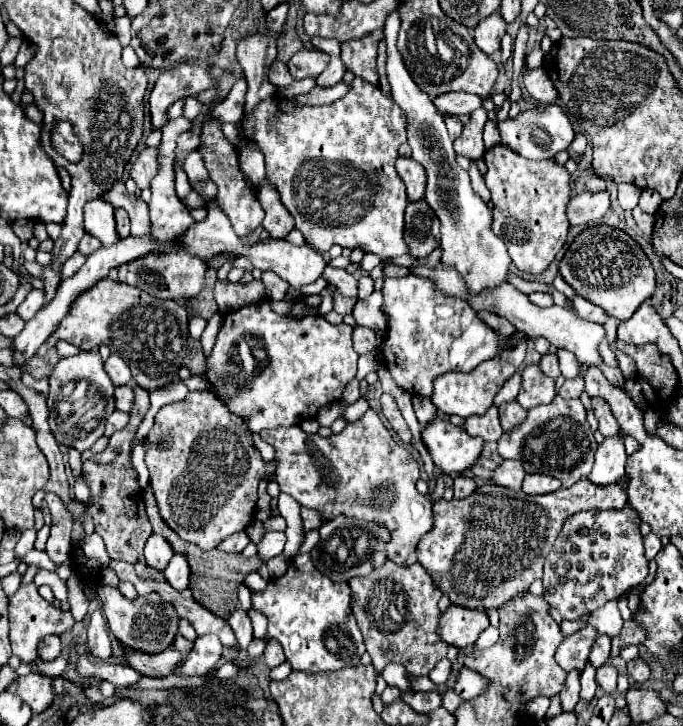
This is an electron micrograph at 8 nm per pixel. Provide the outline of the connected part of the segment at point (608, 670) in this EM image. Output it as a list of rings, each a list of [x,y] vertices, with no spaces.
[[[603,665],[597,669],[597,683],[605,693],[613,693],[617,689],[617,669],[613,665]]]

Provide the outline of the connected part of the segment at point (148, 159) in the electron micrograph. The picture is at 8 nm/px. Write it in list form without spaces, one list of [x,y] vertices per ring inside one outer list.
[[[145,147],[137,161],[133,163],[133,169],[131,169],[131,177],[135,179],[137,187],[139,189],[147,189],[151,179],[155,177],[155,171],[159,171],[157,167],[159,163],[159,155],[157,155],[157,147]]]

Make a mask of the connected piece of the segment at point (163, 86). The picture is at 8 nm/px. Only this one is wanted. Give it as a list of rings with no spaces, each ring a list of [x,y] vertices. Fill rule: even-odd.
[[[177,63],[173,69],[163,71],[149,95],[149,111],[153,129],[161,129],[167,123],[167,107],[175,101],[211,89],[215,79],[205,69],[193,63]]]

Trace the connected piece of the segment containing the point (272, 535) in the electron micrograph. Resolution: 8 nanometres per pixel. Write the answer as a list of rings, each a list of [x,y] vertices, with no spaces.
[[[269,531],[269,533],[265,533],[263,541],[257,545],[257,549],[259,549],[257,553],[263,557],[263,561],[267,561],[267,559],[283,553],[285,541],[287,539],[285,539],[285,533],[283,531]]]

